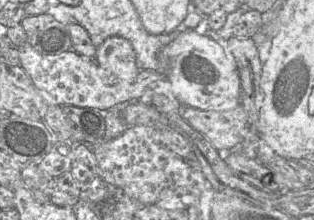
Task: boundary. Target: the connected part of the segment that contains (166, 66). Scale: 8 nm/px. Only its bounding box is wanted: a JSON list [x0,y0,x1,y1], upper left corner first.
[158,30,240,111]

